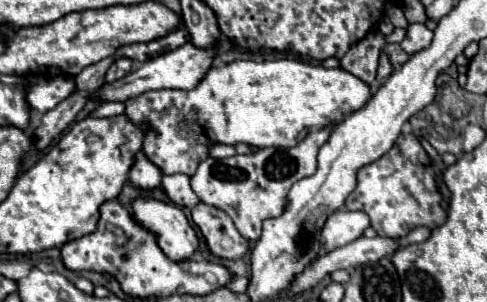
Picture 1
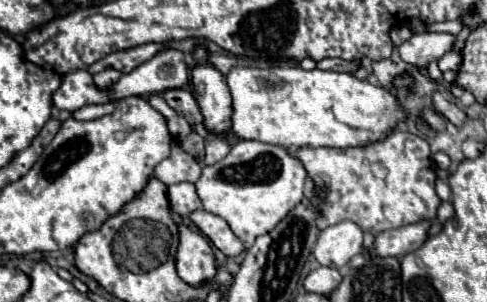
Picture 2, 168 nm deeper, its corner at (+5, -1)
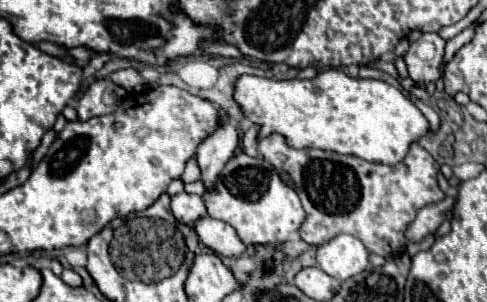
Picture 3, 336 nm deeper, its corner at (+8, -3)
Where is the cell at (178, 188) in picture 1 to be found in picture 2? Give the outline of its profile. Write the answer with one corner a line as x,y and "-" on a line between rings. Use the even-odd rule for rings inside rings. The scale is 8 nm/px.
175,183
167,187
167,199
171,209
181,215
181,217
189,217
197,207
197,193
195,193
195,185
193,183

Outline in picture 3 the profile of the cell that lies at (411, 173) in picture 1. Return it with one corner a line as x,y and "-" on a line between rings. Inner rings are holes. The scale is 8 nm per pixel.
278,133
260,139
258,153
276,169
284,169
288,173
288,185
296,189
306,211
300,237
312,247
348,233
358,237
374,255
402,255
408,245
406,229
416,219
416,213
446,197
436,183
440,165
418,143
412,143
406,159
392,167
324,149
294,149
-
278,153
284,153
288,159
280,163
276,157

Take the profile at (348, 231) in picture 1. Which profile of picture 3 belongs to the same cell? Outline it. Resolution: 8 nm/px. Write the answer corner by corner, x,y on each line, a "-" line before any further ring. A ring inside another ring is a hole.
338,235
318,247
318,267
338,281
346,281
368,267
368,249
352,235

